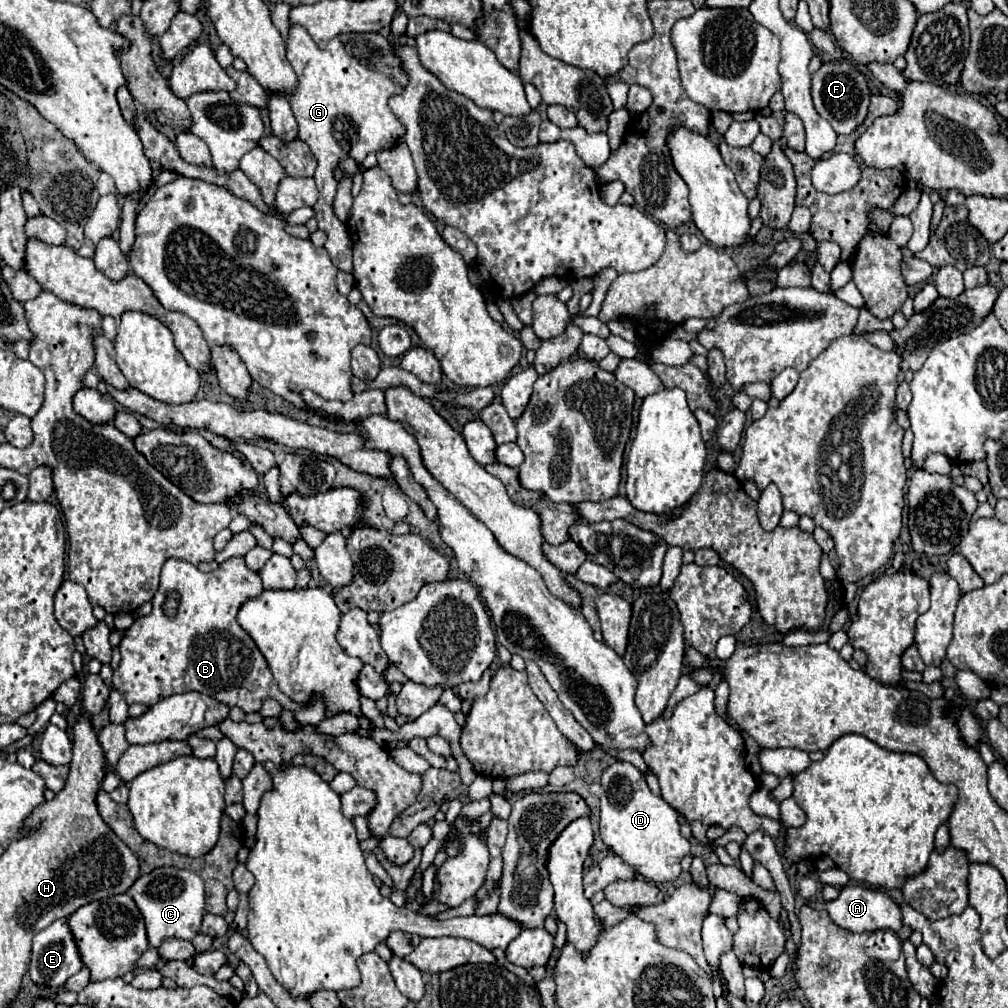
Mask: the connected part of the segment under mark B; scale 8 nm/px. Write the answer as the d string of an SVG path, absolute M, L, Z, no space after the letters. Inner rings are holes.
M168 558L160 572L156 596L152 598L152 612L138 616L118 646L120 666L112 678L114 688L128 704L144 706L152 706L172 694L196 690L222 704L238 706L246 714L258 712L268 698L278 700L290 712L304 708L304 704L294 702L278 690L258 646L236 622L240 606L260 592L262 580L246 568L244 558L230 558L214 572L202 572L186 560ZM170 590L178 590L180 594L180 608L172 618L162 612Z

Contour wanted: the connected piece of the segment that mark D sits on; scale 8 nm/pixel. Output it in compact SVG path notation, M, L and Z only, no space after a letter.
M614 762L602 774L604 796L600 806L600 836L612 852L620 854L636 872L652 882L670 882L680 876L680 860L690 852L690 842L680 834L678 812L652 794L644 774L630 762Z

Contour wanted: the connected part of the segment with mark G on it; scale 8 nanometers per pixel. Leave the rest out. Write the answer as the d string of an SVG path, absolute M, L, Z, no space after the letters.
M290 26L286 46L288 62L298 76L296 92L288 96L298 120L298 138L308 144L318 160L314 180L320 198L312 210L318 228L328 234L324 248L328 250L330 260L336 268L352 272L352 240L346 226L332 212L332 200L336 196L334 172L344 158L352 156L362 162L368 152L392 148L392 144L404 136L404 124L390 110L388 98L406 88L408 74L402 68L402 60L396 56L394 44L380 32L340 34L328 42L326 50L320 50L304 28Z

